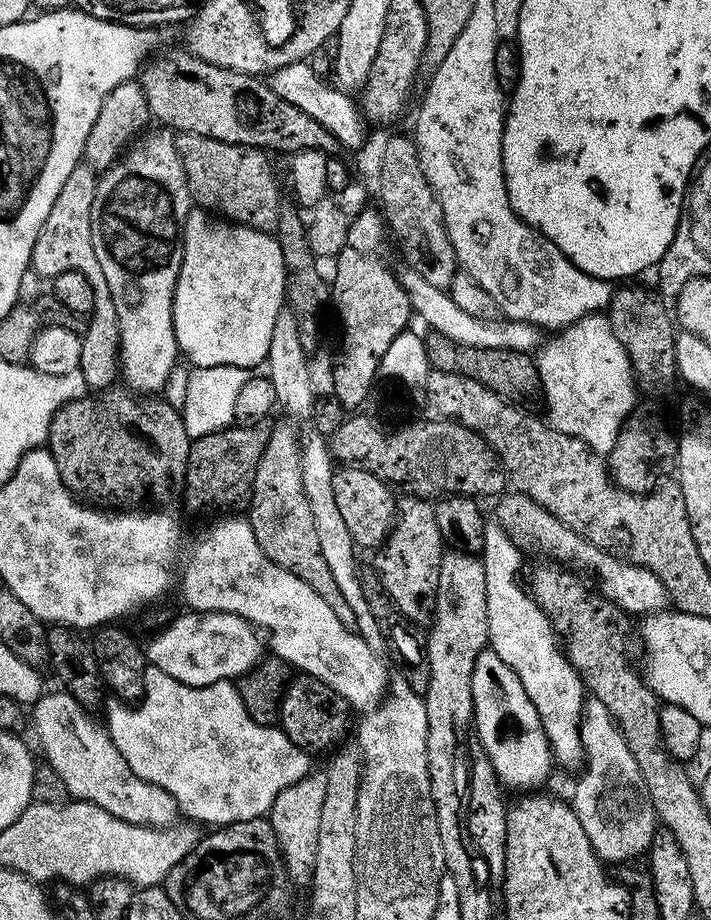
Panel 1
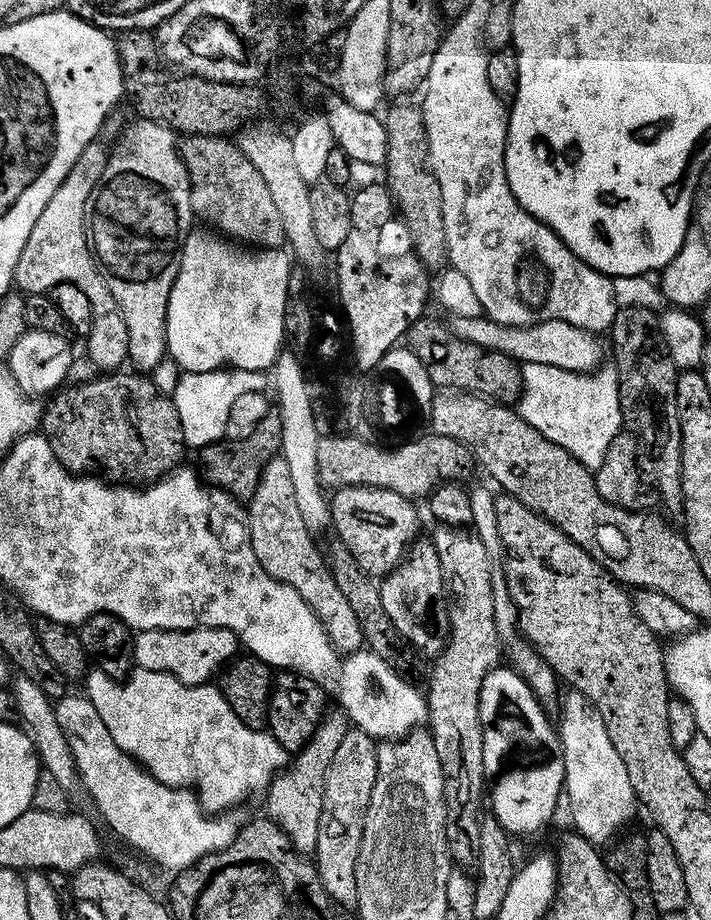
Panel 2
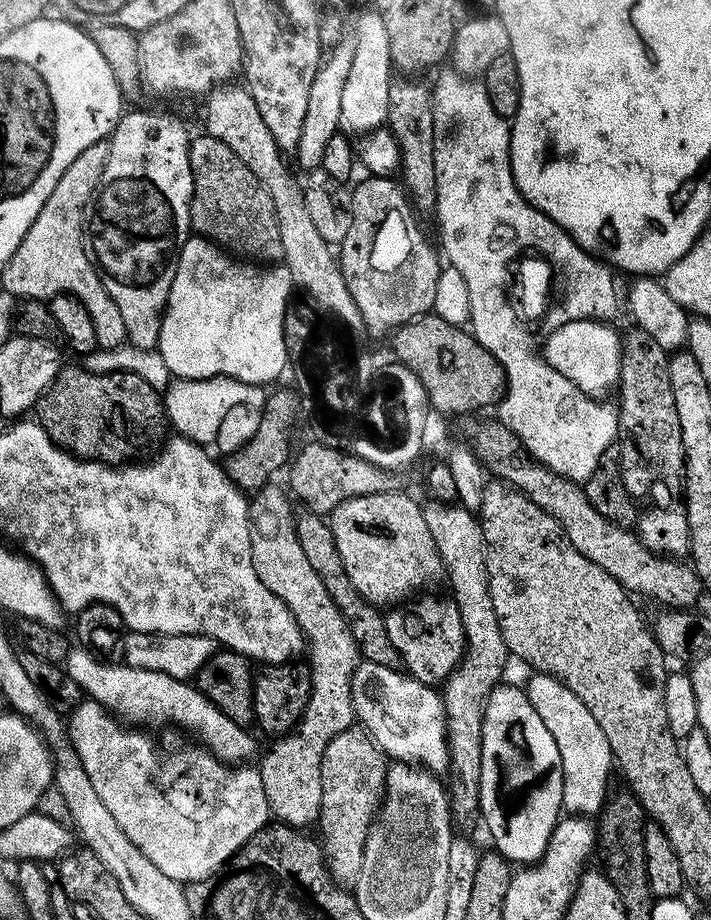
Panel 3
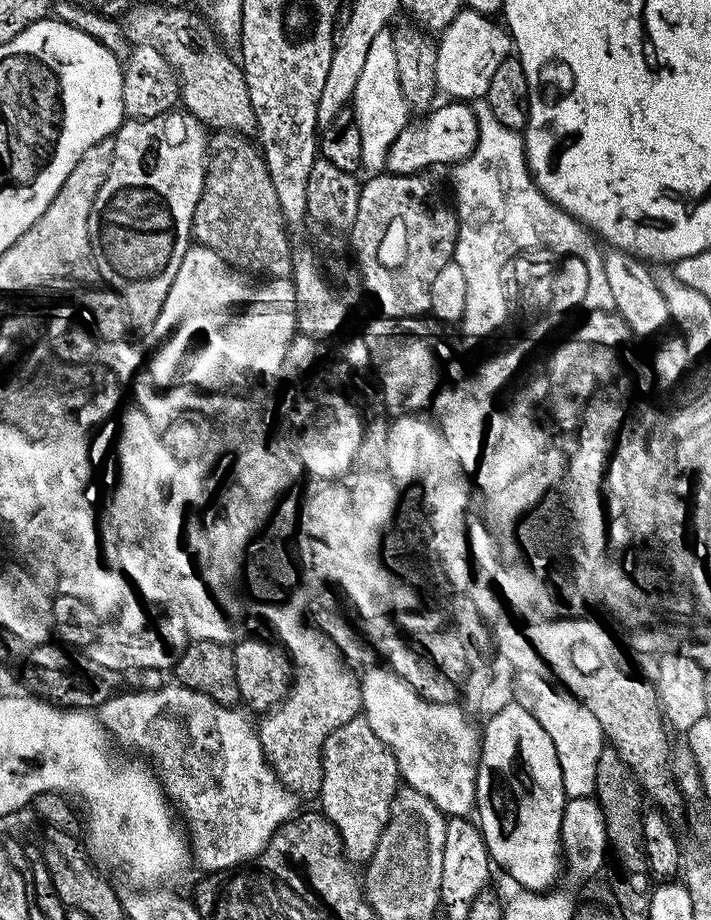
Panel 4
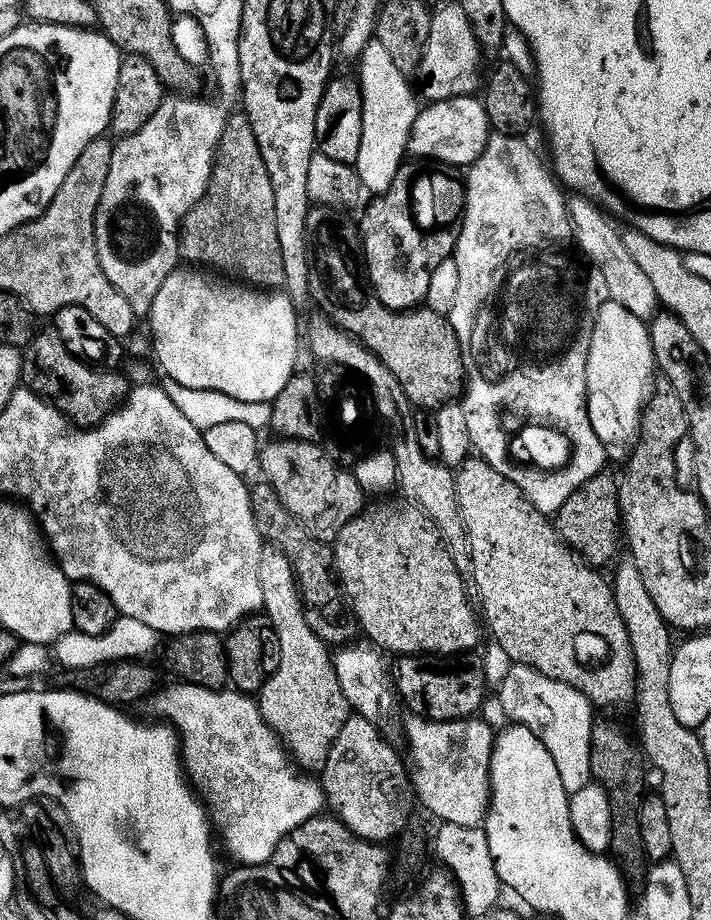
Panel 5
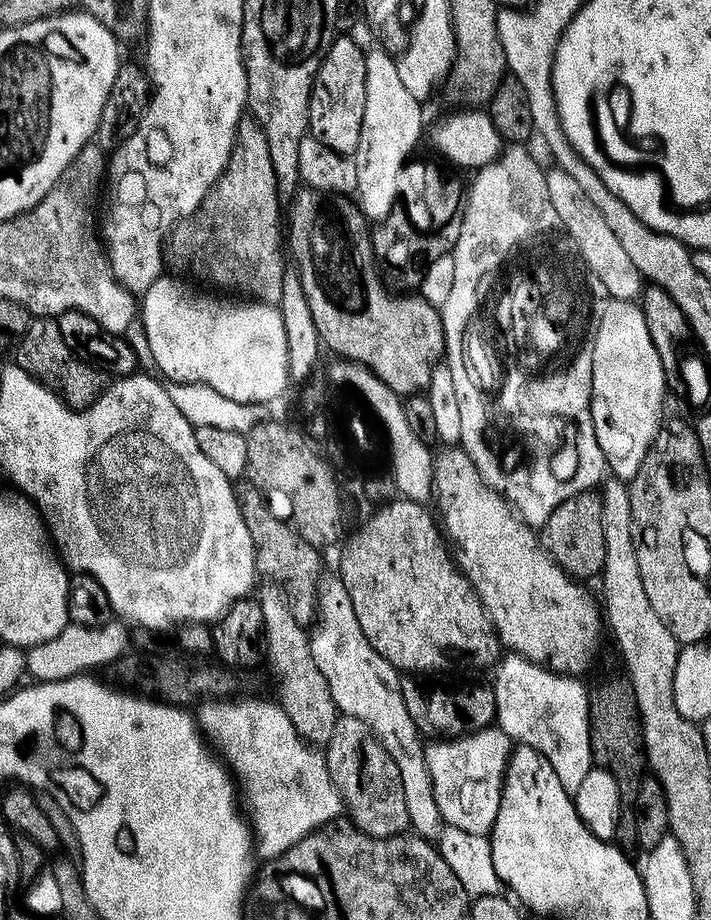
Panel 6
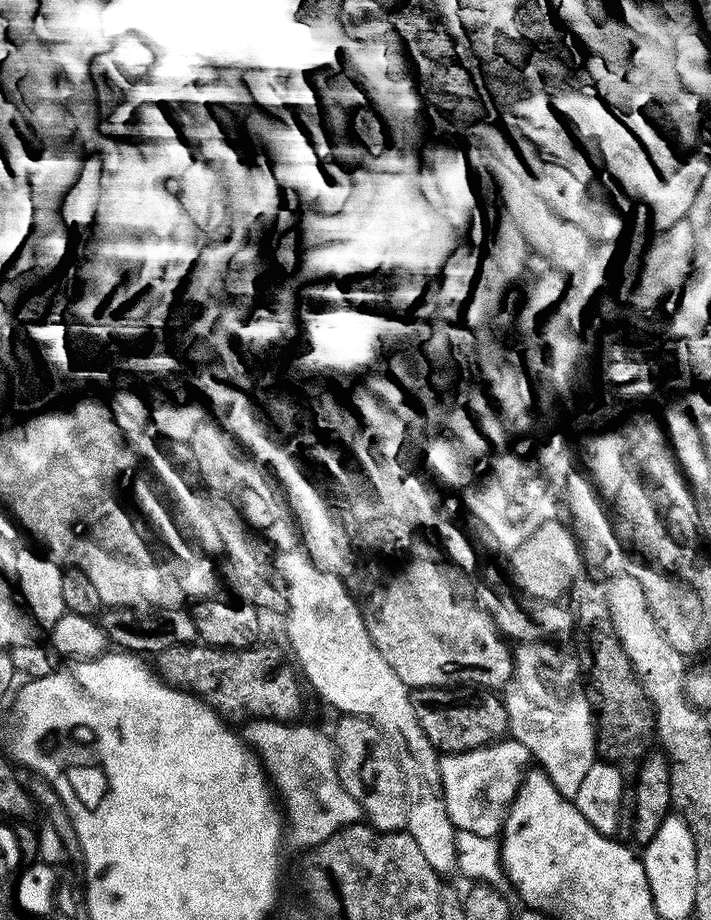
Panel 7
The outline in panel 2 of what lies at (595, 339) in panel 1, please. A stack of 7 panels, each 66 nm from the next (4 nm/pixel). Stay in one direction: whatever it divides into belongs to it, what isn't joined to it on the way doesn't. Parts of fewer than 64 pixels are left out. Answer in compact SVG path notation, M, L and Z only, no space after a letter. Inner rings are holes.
M527 364L520 369L522 391L518 401L518 411L538 434L542 434L550 442L562 446L583 468L595 470L602 466L604 452L610 446L614 436L621 432L624 414L620 411L620 382L615 367L600 366L591 374L562 369L556 365Z

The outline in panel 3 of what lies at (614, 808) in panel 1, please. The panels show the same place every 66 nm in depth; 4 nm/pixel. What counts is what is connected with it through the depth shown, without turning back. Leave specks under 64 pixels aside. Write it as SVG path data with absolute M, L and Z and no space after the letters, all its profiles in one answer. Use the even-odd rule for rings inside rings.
M536 674L526 691L534 710L546 722L546 730L554 734L554 742L558 742L558 754L562 758L562 774L564 775L563 807L569 813L585 818L592 818L603 809L609 799L608 779L614 773L614 761L610 742L606 742L606 734L602 734L602 726L586 710L582 698L574 694L566 685L548 674Z

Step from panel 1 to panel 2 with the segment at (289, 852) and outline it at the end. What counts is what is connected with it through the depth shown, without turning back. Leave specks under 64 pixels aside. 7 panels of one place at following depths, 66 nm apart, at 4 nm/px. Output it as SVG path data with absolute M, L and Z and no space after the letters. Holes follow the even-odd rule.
M325 719L317 727L312 739L295 753L291 763L273 776L272 783L266 789L267 819L273 820L283 830L293 848L301 854L315 853L318 842L318 822L322 818L322 794L326 786L326 770L330 766L330 758L338 750L342 738L349 729L349 725L343 719L327 720Z

